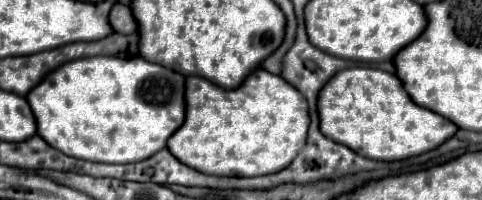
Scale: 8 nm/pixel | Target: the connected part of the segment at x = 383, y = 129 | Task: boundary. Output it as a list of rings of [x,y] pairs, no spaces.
[[[348,67],[336,73],[318,93],[320,131],[368,159],[406,159],[438,147],[458,129],[446,117],[416,105],[400,79],[382,69]]]

